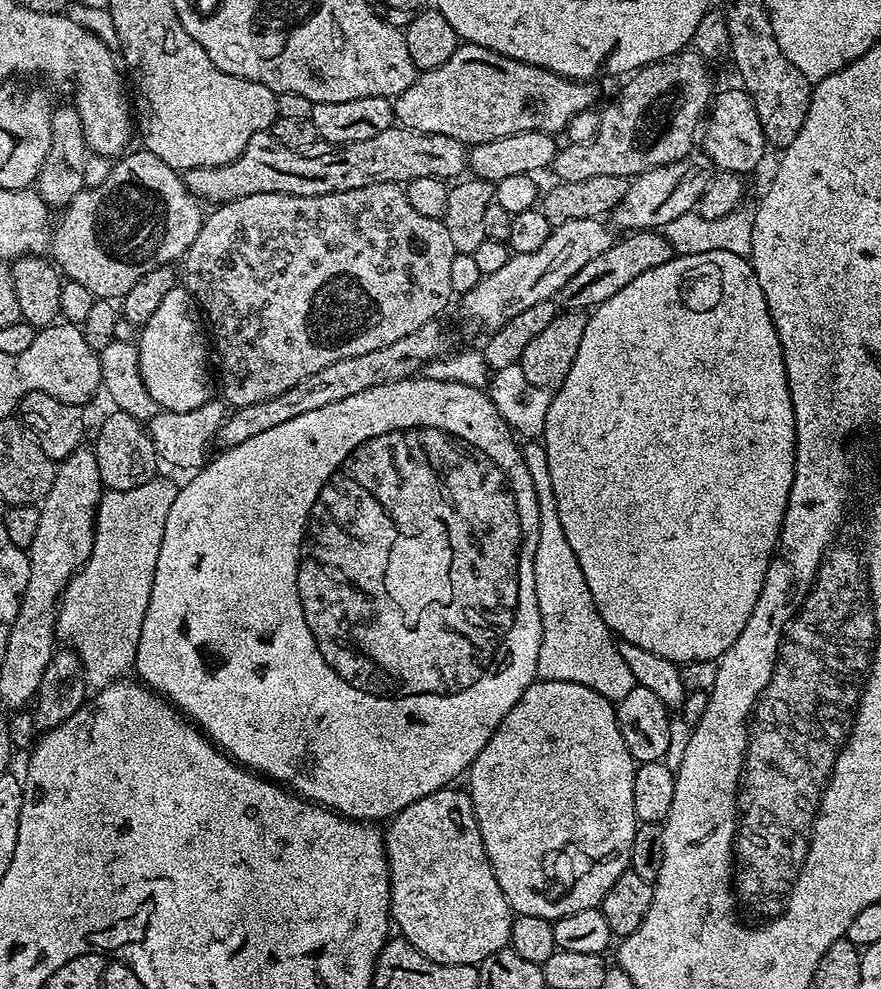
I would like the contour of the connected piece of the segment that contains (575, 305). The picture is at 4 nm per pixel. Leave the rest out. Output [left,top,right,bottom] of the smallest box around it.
[558,230,673,310]

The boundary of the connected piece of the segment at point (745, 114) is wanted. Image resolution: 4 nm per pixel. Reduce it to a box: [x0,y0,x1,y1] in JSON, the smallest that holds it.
[702,87,766,174]

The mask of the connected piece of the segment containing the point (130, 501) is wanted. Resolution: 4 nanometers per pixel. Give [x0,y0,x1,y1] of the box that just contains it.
[56,478,177,690]

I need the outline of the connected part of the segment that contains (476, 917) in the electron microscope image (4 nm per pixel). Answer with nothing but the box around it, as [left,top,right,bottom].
[384,786,514,964]

